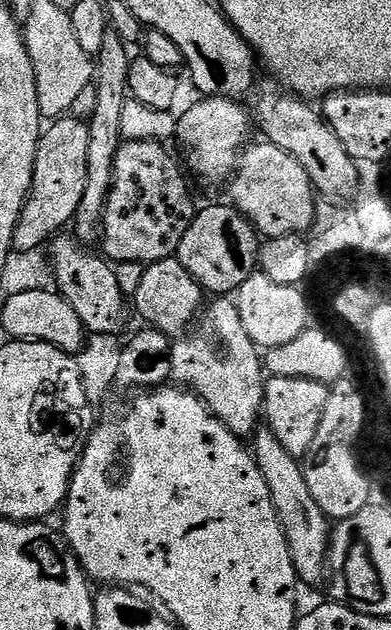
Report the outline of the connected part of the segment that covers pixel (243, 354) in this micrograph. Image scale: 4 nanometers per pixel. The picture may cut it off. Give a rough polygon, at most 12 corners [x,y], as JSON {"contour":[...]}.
{"contour":[[235,299],[173,343],[171,379],[235,436],[262,420],[262,352]]}

